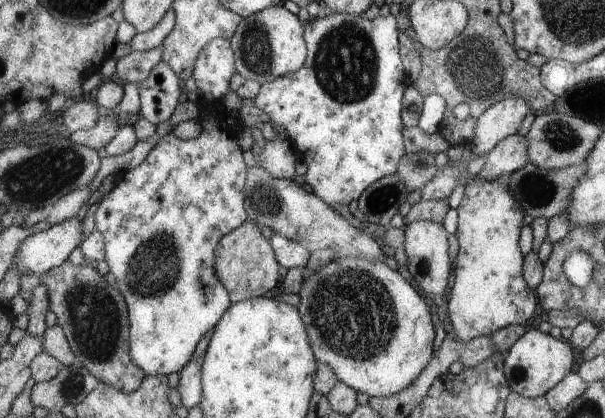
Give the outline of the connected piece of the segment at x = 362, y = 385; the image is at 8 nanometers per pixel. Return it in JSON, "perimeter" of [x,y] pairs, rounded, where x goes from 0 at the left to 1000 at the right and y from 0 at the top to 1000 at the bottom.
{"perimeter":[[[555,617],[539,641],[512,656],[502,667],[501,694],[493,701],[496,725],[493,739],[501,766],[506,770],[509,794],[516,794],[516,825],[519,844],[531,868],[539,868],[557,900],[557,907],[572,923],[583,928],[588,938],[608,943],[612,950],[638,952],[640,947],[658,945],[668,928],[679,926],[686,909],[706,885],[707,871],[714,861],[714,813],[717,813],[717,775],[714,775],[714,751],[704,732],[704,722],[694,713],[694,703],[681,689],[681,679],[664,665],[655,646],[638,636],[636,627],[615,627],[605,617]]]}

